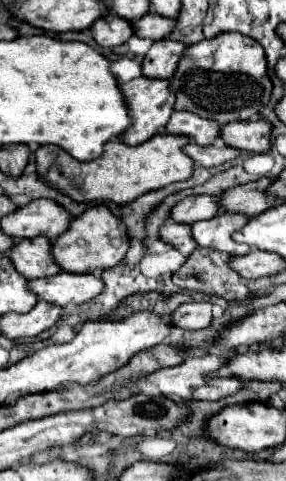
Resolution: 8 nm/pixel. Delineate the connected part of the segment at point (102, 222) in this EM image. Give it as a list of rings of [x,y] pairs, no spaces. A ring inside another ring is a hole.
[[[93,205],[85,209],[79,217],[71,219],[67,233],[53,239],[51,245],[53,245],[53,259],[63,271],[93,273],[95,269],[107,269],[117,265],[129,249],[129,239],[121,221],[113,217],[105,205]]]

